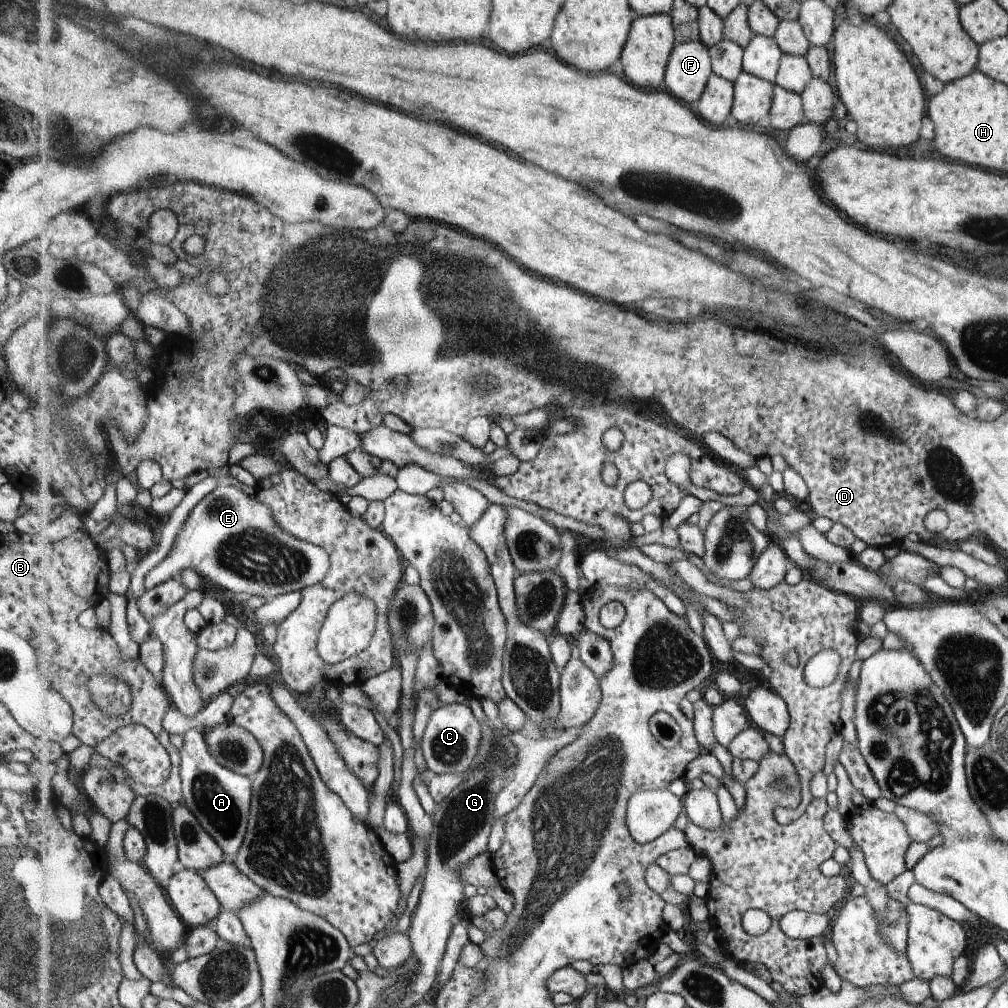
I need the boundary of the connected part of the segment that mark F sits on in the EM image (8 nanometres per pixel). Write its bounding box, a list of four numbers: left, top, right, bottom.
[664,40,713,106]

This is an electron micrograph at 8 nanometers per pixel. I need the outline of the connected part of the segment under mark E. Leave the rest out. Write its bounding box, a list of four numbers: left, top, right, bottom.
[145,485,332,601]

